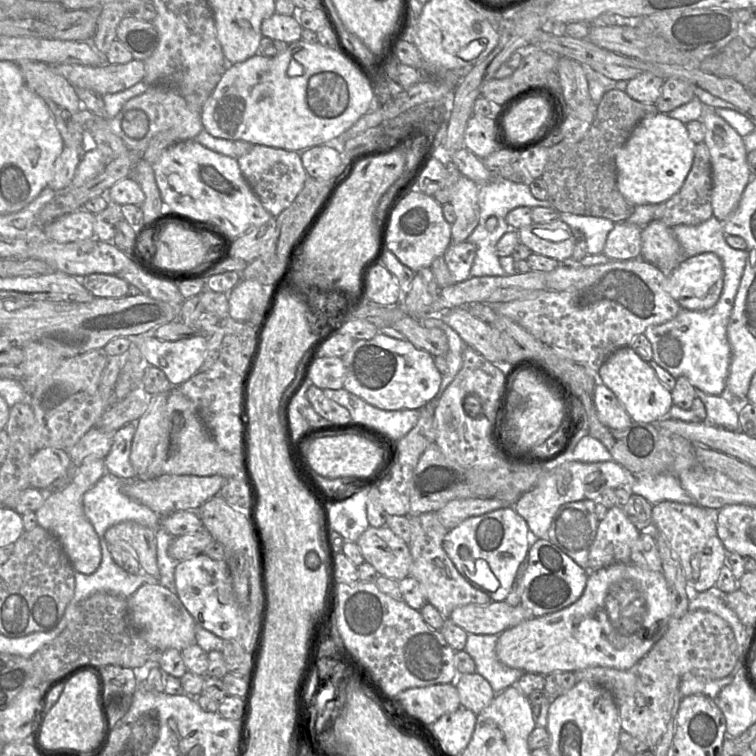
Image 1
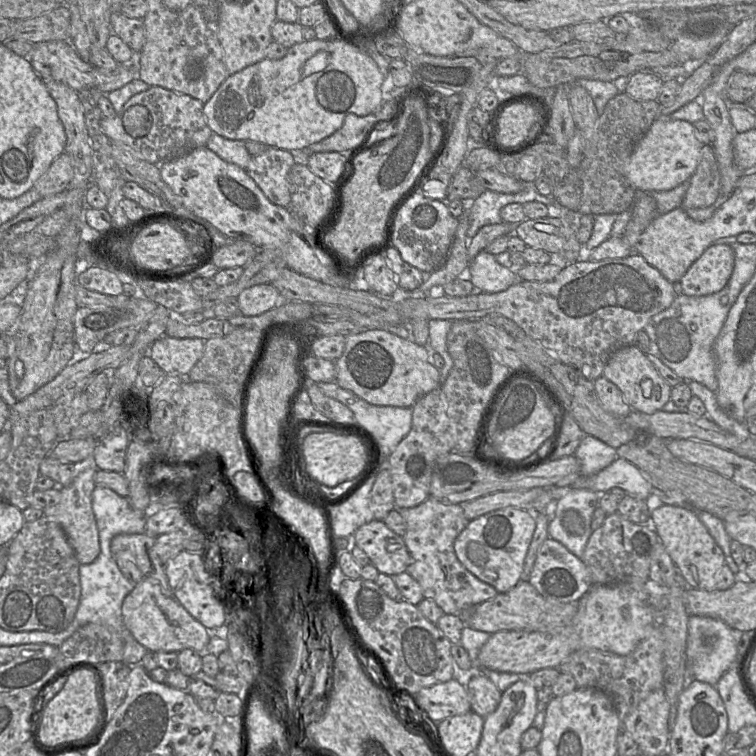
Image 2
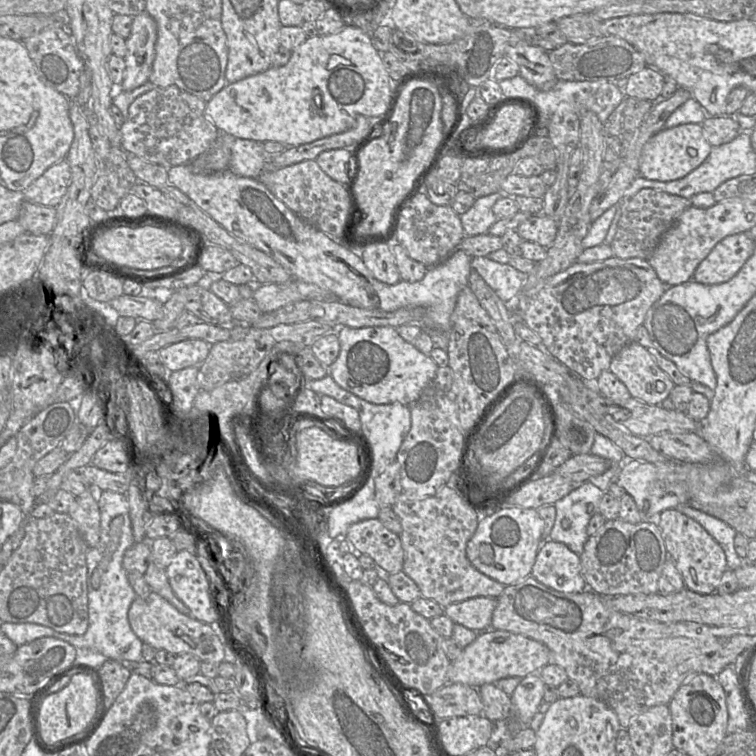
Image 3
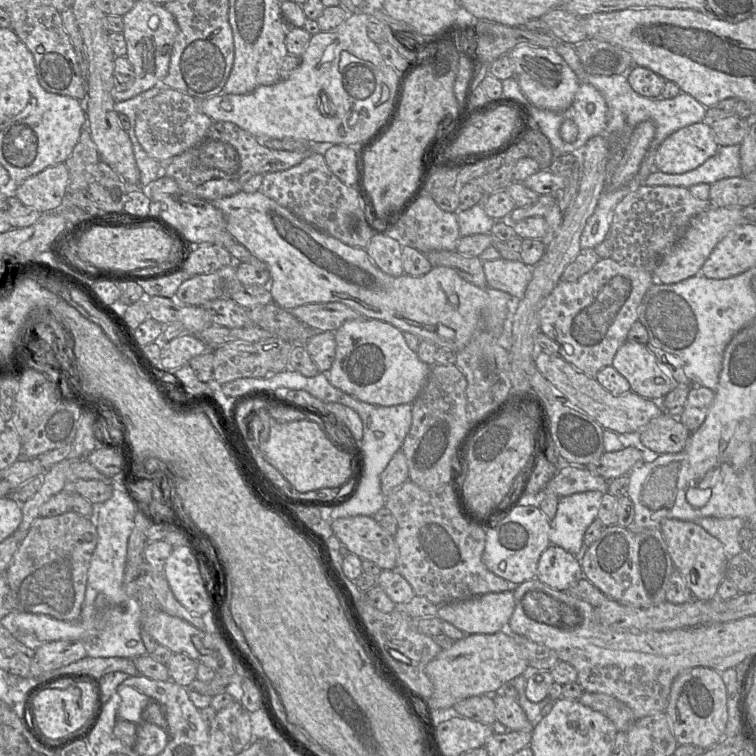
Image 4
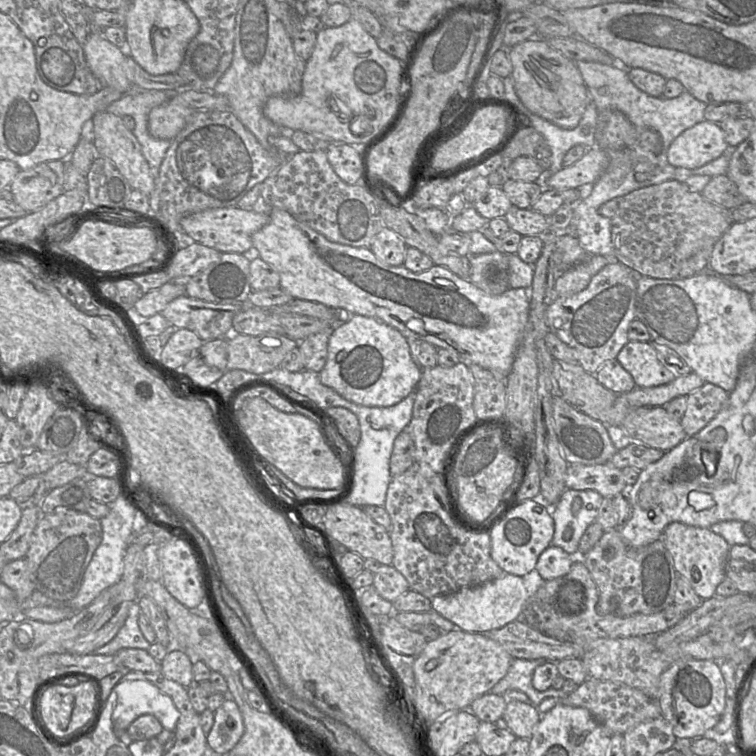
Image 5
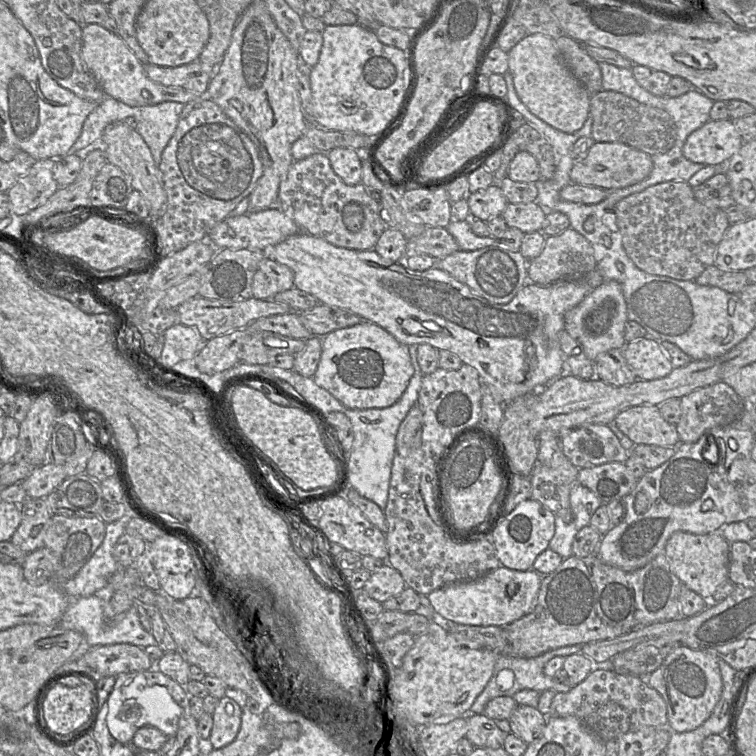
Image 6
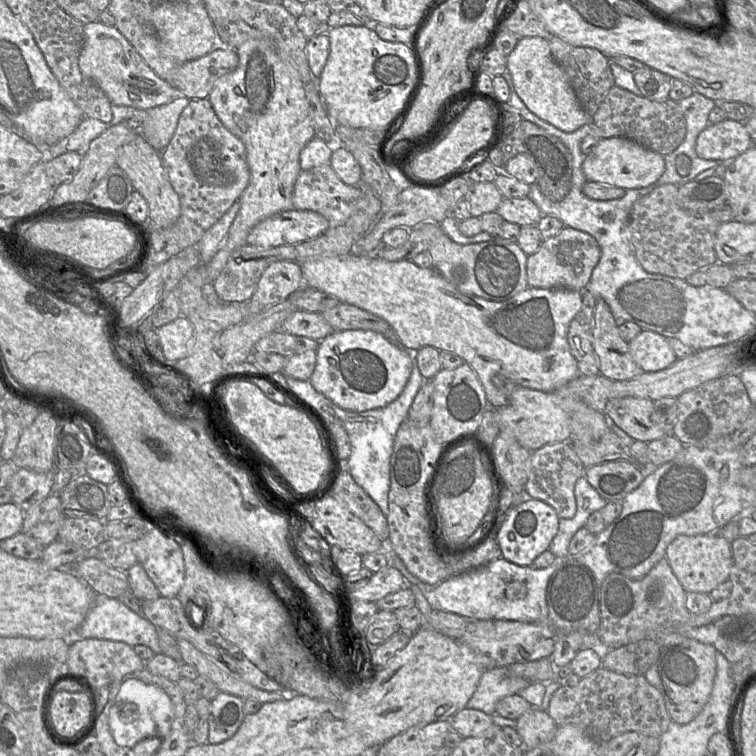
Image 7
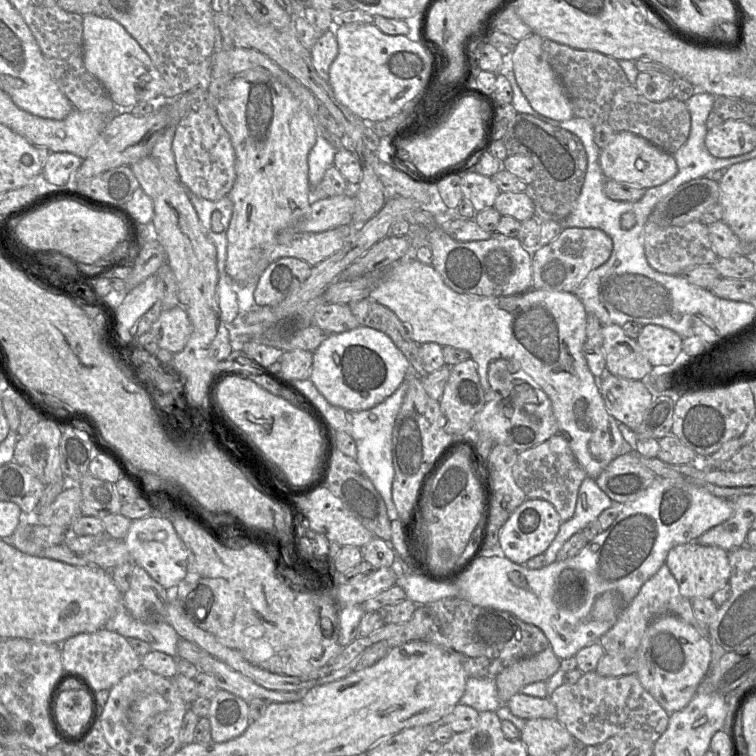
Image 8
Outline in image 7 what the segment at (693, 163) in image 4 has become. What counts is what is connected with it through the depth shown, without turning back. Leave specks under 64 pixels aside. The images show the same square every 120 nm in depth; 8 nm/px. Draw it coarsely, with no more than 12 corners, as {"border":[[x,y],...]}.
{"border":[[726,119],[697,137],[706,160],[734,160],[753,145],[745,124]]}

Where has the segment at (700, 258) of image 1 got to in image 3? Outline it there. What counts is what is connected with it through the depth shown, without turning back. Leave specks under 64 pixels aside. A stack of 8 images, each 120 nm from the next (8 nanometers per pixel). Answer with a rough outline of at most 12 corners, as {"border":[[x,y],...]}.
{"border":[[745,232],[725,237],[692,280],[729,281],[753,254]]}

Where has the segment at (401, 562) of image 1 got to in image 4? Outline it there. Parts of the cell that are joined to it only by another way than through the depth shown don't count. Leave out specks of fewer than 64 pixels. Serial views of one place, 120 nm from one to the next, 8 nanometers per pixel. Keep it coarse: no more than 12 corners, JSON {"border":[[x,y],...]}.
{"border":[[373,516],[331,520],[361,560],[396,570],[395,537]]}

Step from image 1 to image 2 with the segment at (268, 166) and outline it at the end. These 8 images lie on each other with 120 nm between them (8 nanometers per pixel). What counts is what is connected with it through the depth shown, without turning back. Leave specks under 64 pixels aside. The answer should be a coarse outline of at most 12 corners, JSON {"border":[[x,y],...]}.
{"border":[[268,148],[246,169],[268,200],[289,208],[296,153]]}

